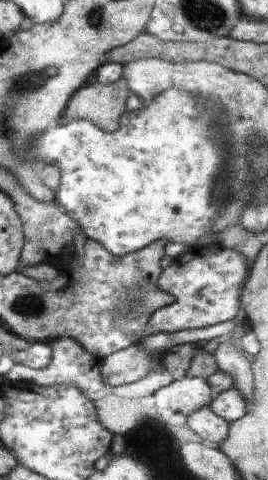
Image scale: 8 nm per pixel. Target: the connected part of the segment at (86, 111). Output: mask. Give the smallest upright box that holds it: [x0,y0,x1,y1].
[65,78,130,132]

